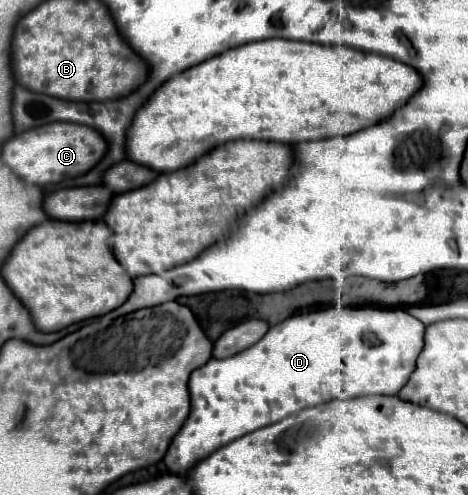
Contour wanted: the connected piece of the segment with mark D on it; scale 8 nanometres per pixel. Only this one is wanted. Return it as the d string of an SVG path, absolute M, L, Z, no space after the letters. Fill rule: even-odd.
M328 307L322 311L294 315L274 327L246 351L228 359L210 359L190 375L190 415L174 437L164 463L170 473L184 475L218 447L246 433L272 425L300 409L328 403L332 399L352 399L360 395L396 395L416 369L416 359L424 347L426 325L402 309L378 307Z

